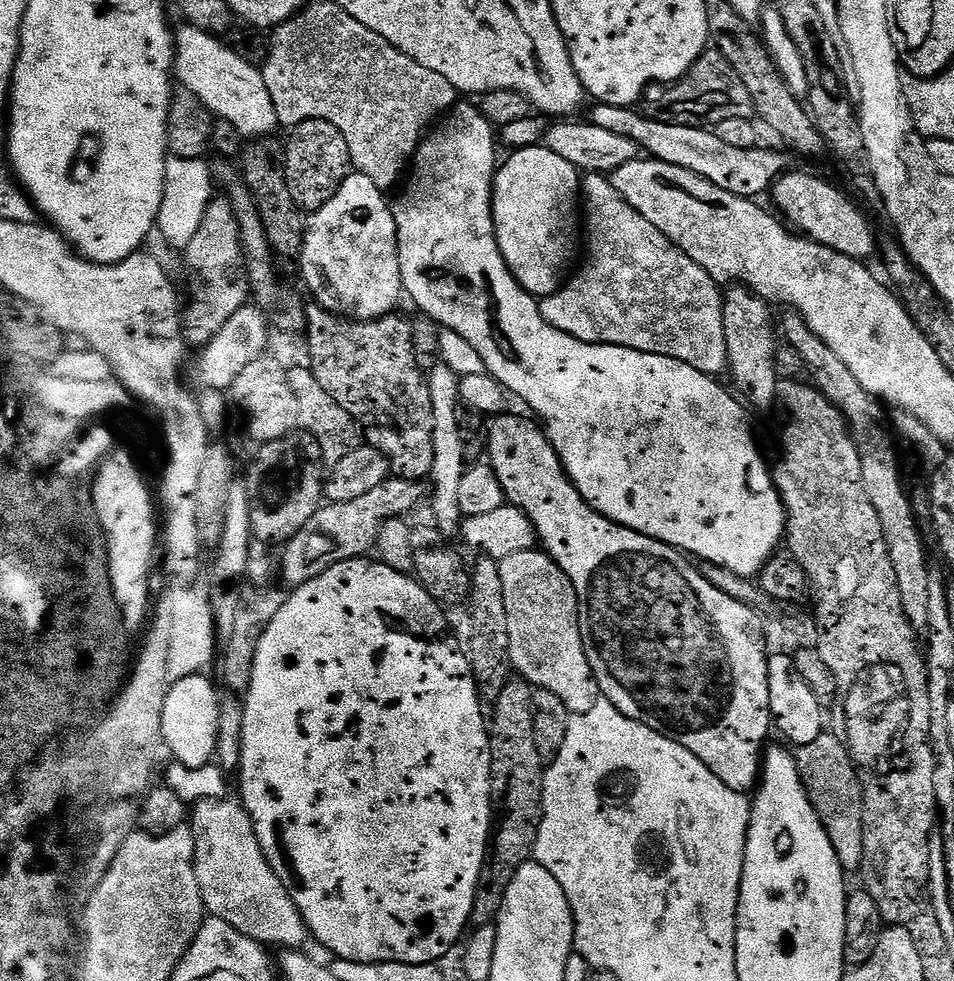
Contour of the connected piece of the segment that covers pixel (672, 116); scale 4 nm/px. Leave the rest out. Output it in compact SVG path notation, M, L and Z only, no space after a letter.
M705 50L681 80L661 92L664 93L657 98L656 105L647 109L646 114L652 120L667 124L703 128L726 122L726 118L749 118L753 115L750 90L746 90L746 86L742 86L742 78L734 74L734 66L730 66L730 62L715 50Z

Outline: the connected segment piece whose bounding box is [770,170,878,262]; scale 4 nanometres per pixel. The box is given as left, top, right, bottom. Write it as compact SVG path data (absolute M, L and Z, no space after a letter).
M789 170L772 185L771 196L776 203L775 211L797 233L803 234L815 244L821 244L861 262L867 261L867 256L877 251L878 239L876 240L871 226L868 225L869 217L861 210L855 199L847 200L834 185L827 184L822 177Z

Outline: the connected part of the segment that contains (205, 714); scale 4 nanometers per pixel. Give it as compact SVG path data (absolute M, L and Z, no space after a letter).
M197 674L169 685L162 712L163 737L177 763L198 769L211 763L217 744L219 693L205 675Z

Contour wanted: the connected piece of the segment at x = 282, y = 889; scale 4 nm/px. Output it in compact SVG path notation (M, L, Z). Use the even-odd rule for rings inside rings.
M235 799L197 800L190 812L190 827L196 843L196 873L198 886L202 890L202 898L208 916L222 918L238 934L246 934L254 942L265 946L273 944L276 950L300 950L305 947L304 939L309 939L308 927L304 924L298 906L290 898L286 886L274 874L266 854L256 837L254 822L244 808L243 803Z

